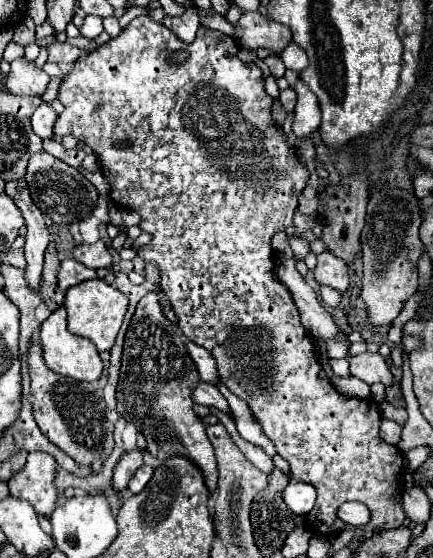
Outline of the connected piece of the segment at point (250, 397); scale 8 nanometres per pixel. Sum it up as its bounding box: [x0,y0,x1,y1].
[54,17,406,535]

